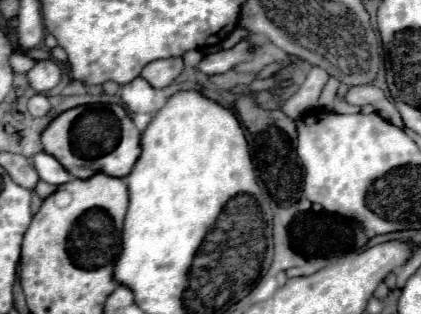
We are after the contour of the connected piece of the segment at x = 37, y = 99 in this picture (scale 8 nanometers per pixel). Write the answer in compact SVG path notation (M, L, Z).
M34 94L30 100L28 100L28 112L32 116L46 116L46 112L50 110L50 102L44 94Z

